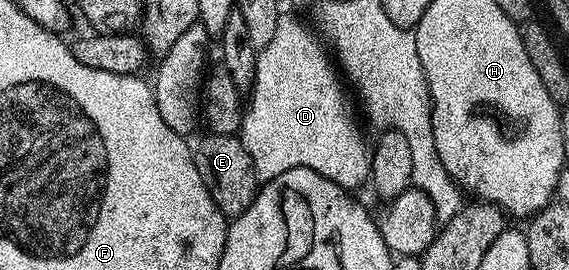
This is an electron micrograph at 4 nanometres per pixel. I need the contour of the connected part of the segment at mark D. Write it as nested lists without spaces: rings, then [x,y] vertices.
[[[286,18],[279,19],[278,25],[276,26],[276,34],[272,34],[272,38],[267,44],[258,52],[258,61],[254,67],[254,82],[252,87],[249,89],[250,102],[245,105],[242,113],[242,126],[240,129],[240,139],[242,145],[248,150],[250,155],[250,161],[254,167],[255,173],[263,181],[268,181],[273,176],[279,176],[284,170],[289,168],[314,168],[320,174],[324,174],[324,178],[328,178],[332,182],[336,182],[339,186],[344,189],[349,189],[350,185],[350,148],[358,148],[362,144],[362,140],[358,137],[356,129],[350,125],[348,117],[342,113],[342,108],[338,105],[338,100],[334,97],[334,92],[330,89],[330,76],[326,73],[326,60],[321,56],[320,53],[314,49],[314,40],[306,33],[306,28],[298,20],[286,20]]]

